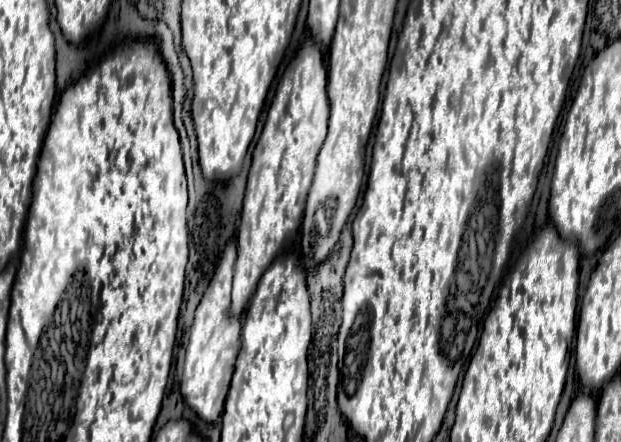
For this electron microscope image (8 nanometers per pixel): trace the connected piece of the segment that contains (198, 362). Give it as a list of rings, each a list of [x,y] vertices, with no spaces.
[[[229,242],[213,274],[213,280],[197,306],[195,322],[191,326],[189,344],[187,344],[185,370],[181,378],[181,394],[183,394],[185,404],[193,408],[197,416],[201,416],[205,422],[217,422],[223,414],[223,404],[229,392],[229,382],[231,382],[231,376],[235,370],[235,358],[239,352],[241,320],[229,314],[235,256],[237,256],[235,242]]]

